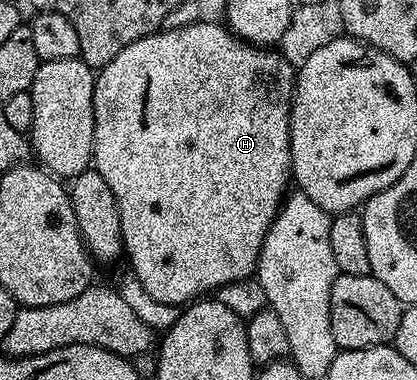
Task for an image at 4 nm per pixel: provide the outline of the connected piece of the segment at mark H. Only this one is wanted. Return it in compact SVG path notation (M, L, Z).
M206 18L197 24L185 25L181 29L152 32L149 36L131 42L111 62L96 73L93 81L93 112L97 115L97 136L93 140L93 163L99 174L103 174L115 202L119 206L121 219L121 242L124 255L129 255L131 275L139 278L143 290L155 298L155 302L167 302L178 306L188 305L198 298L208 297L217 289L250 279L257 271L257 259L265 241L267 230L281 208L291 184L291 142L289 141L289 115L293 105L294 65L289 65L285 56L269 46L248 44L224 23L212 24Z

